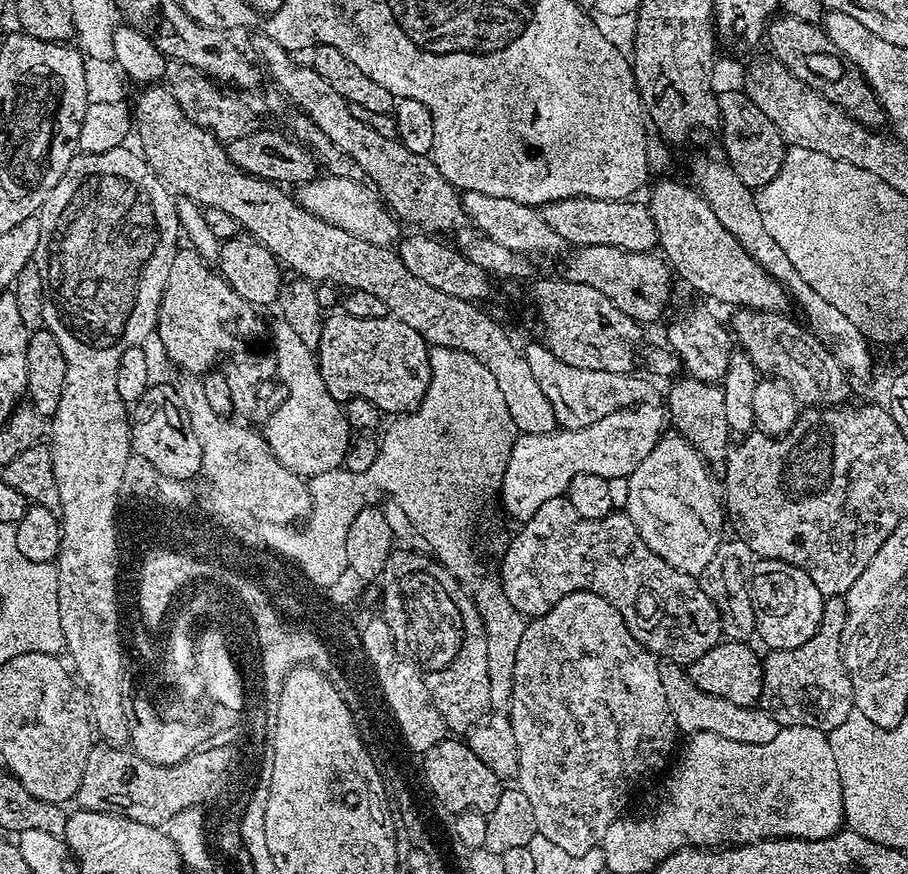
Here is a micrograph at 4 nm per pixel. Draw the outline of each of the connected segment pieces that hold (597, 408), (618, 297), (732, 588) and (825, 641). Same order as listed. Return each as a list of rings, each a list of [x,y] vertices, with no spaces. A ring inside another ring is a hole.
[[[542,342],[528,345],[525,343],[522,351],[530,362],[530,370],[538,386],[542,386],[542,392],[554,406],[557,425],[565,431],[585,429],[620,409],[635,407],[643,400],[658,398],[653,382],[643,380],[637,374],[614,374],[610,370],[578,370],[578,366],[566,366],[566,362],[562,362],[562,358],[555,356]]]
[[[582,245],[569,251],[564,258],[563,279],[582,286],[594,286],[594,290],[606,294],[622,314],[630,314],[630,318],[641,322],[658,315],[672,292],[674,273],[663,255],[655,251],[631,253],[616,246]]]
[[[743,538],[725,539],[718,546],[714,558],[698,577],[702,590],[714,602],[720,612],[720,631],[727,639],[751,641],[756,636],[756,608],[752,605],[750,577],[754,557],[750,546]]]
[[[829,596],[824,602],[822,622],[814,638],[810,642],[802,642],[794,650],[771,649],[763,657],[764,666],[764,695],[762,707],[764,711],[778,722],[781,728],[790,726],[814,726],[823,732],[833,732],[842,722],[846,722],[848,715],[854,711],[852,702],[852,683],[848,677],[848,671],[844,665],[844,631],[846,630],[846,602],[844,596]]]

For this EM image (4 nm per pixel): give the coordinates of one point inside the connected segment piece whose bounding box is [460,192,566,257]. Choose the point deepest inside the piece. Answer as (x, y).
(521, 227)

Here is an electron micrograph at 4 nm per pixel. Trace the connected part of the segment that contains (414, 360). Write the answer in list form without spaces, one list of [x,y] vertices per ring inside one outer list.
[[[344,311],[323,317],[321,341],[315,350],[316,361],[330,390],[330,398],[345,402],[354,398],[369,399],[384,414],[415,412],[431,382],[430,346],[397,316],[354,318]]]

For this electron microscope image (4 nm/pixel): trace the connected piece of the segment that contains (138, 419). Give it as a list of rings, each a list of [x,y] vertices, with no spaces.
[[[172,384],[149,386],[131,409],[130,427],[133,453],[146,458],[156,470],[161,469],[172,476],[197,476],[202,467],[202,448],[190,426],[186,407],[182,406],[182,399]]]

